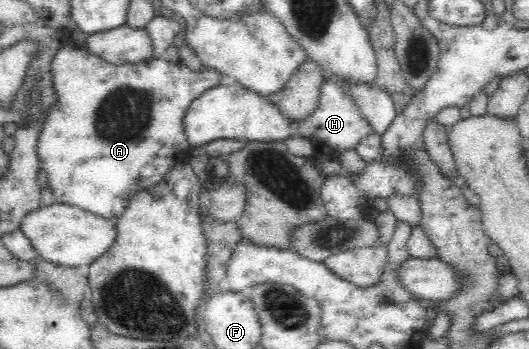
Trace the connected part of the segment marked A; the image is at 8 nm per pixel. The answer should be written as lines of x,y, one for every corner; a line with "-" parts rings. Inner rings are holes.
67,48
59,49
53,57
53,84
55,84
55,90
57,90
57,103
49,109
47,113
47,119
42,124
42,130
39,134
39,141
37,143
37,153
39,154
39,165
41,169
44,169
47,179
49,181
49,189
55,196
55,202
63,203
79,207
84,211
91,214
100,215
105,219
119,218
123,214
127,207
129,207
131,197
136,194
147,190
147,188
161,183
166,177
167,171
174,169
175,163
185,159
187,153
189,153
189,144
187,138
184,137
183,131
183,116
187,106
196,98
199,97
204,91
211,89
212,87
225,84
228,79
223,75
223,72
217,70
217,68
211,68
207,64
203,64
199,71
193,71
184,64
183,61
177,60
176,62
166,61
164,57
153,57
143,61
141,63
122,63
115,65
109,63
105,59
97,56
95,53
91,53
86,48
-
145,165
152,165
155,167
153,175
149,178
142,178
140,169

